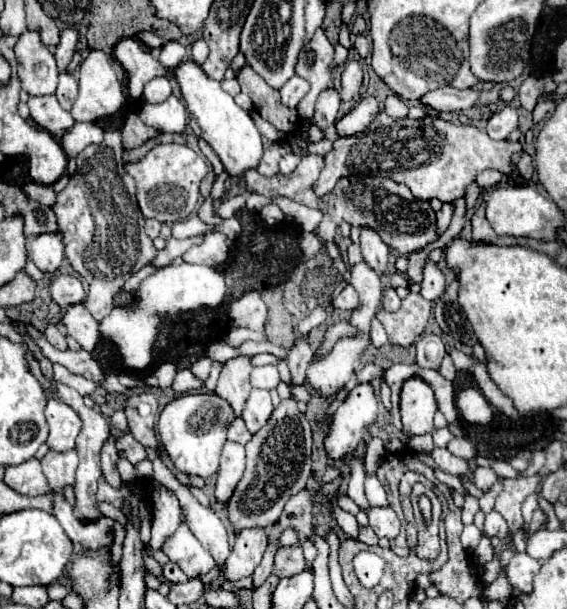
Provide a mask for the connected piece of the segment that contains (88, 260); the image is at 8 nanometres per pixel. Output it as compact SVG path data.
M106 131L100 145L88 145L80 151L86 157L82 157L82 165L72 175L68 187L56 193L56 205L52 207L58 217L66 257L74 271L90 285L84 305L98 321L112 313L114 293L122 289L132 273L152 263L158 253L152 239L144 233L144 217L136 203L134 179L124 171L122 151L120 131Z

